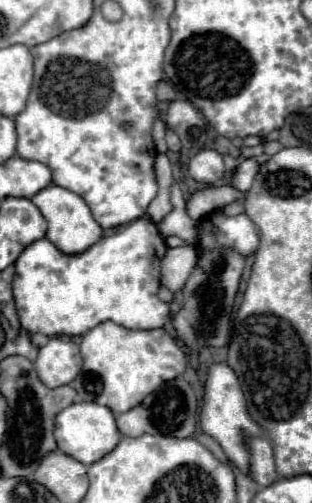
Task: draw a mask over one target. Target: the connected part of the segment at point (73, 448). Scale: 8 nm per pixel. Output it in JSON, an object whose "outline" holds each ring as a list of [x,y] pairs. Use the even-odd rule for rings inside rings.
{"outline":[[[92,401],[92,403],[74,403],[64,411],[60,411],[55,417],[54,437],[58,443],[58,451],[68,453],[70,457],[74,457],[84,465],[92,465],[100,457],[110,453],[118,445],[122,435],[116,427],[112,411]]]}

